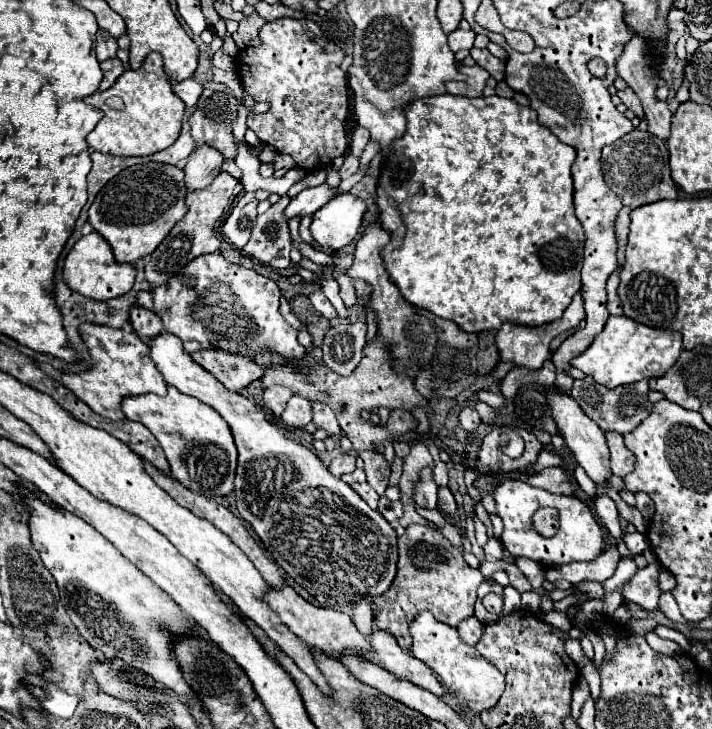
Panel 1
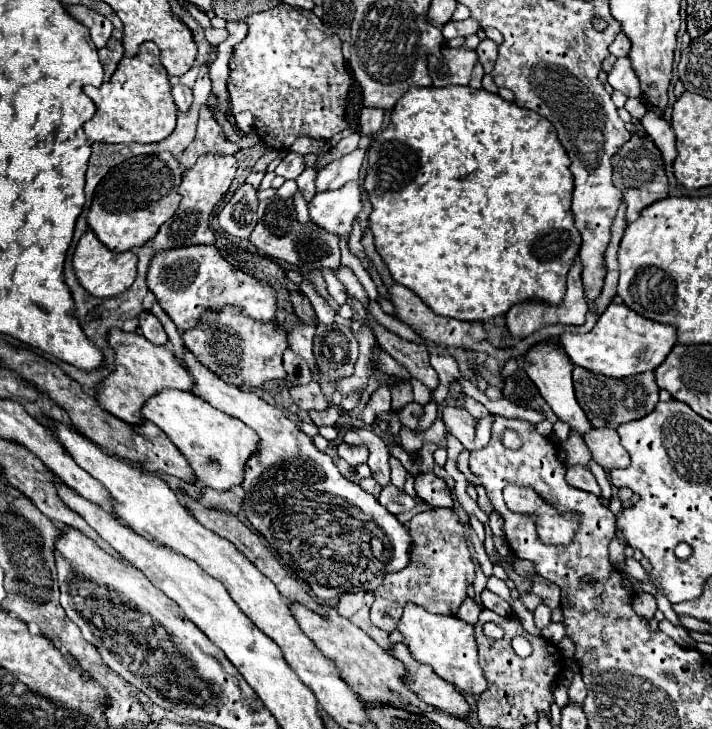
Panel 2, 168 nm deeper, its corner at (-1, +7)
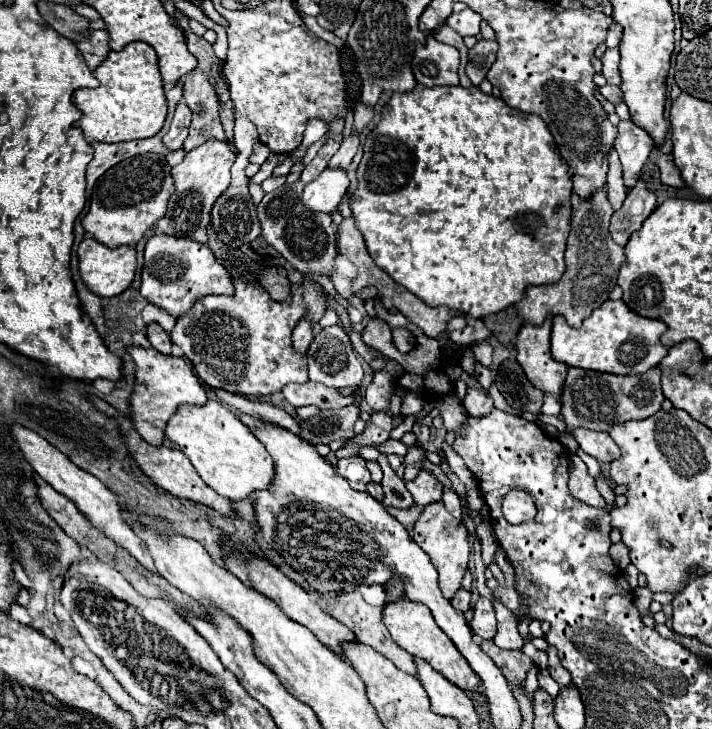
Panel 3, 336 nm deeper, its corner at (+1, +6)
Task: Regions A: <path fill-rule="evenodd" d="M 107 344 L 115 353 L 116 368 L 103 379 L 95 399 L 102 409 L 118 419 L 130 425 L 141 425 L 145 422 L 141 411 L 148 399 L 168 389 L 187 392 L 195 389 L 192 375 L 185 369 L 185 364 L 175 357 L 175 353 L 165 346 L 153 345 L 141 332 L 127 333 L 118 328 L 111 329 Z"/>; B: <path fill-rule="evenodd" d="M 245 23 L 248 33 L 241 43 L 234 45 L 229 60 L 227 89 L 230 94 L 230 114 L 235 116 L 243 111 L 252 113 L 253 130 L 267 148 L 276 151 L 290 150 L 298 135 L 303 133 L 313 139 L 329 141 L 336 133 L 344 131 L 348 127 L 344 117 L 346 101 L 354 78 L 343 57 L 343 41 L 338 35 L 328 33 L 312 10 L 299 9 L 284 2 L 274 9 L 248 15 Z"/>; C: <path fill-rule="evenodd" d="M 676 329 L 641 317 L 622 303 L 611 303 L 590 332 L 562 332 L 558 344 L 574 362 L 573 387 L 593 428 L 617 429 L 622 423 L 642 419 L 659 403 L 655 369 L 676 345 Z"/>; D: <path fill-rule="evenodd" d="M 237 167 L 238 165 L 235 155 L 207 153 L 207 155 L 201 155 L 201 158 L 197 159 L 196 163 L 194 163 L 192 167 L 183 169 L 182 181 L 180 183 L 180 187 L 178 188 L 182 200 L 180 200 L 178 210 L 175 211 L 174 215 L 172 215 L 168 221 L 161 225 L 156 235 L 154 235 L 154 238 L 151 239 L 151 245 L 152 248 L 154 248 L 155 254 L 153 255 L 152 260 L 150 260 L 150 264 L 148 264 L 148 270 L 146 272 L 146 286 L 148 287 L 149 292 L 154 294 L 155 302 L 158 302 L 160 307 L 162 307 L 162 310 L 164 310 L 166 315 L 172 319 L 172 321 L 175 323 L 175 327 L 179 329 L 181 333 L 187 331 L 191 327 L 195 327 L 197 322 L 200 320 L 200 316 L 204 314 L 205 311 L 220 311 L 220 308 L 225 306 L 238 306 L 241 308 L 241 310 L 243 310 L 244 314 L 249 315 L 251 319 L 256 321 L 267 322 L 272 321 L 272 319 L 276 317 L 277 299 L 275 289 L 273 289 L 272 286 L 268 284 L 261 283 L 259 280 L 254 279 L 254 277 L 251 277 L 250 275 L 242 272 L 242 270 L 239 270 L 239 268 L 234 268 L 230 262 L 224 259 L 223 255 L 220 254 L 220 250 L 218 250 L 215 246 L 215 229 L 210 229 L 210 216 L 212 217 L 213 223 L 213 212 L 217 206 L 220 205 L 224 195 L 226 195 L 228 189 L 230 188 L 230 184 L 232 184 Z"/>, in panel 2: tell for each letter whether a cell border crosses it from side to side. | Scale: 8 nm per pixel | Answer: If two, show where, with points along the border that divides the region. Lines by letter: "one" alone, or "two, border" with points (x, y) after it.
A: one
B: one
C: two, border (575, 366), (583, 366), (594, 372), (616, 378), (630, 376), (645, 370), (654, 370)
D: two, border (214, 244), (191, 244), (155, 252)

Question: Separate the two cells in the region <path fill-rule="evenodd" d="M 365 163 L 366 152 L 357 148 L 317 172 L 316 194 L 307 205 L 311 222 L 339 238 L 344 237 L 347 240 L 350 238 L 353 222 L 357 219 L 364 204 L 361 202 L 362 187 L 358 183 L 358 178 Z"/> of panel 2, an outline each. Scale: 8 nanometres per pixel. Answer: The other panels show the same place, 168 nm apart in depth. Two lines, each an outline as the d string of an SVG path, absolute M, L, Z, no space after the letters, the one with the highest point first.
M360 148L354 149L354 151L344 154L344 157L323 167L317 172L317 179L315 179L316 192L330 191L340 189L345 183L358 181L360 170L364 168L366 163L366 152Z
M356 181L345 183L340 189L316 192L307 205L311 222L348 240L353 222L363 208L361 189Z

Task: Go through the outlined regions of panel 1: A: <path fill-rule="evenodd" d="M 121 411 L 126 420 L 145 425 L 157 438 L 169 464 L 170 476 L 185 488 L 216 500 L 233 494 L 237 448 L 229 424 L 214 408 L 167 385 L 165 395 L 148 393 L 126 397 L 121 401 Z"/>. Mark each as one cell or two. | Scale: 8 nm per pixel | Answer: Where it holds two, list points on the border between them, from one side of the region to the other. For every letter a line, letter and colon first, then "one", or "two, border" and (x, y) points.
A: one

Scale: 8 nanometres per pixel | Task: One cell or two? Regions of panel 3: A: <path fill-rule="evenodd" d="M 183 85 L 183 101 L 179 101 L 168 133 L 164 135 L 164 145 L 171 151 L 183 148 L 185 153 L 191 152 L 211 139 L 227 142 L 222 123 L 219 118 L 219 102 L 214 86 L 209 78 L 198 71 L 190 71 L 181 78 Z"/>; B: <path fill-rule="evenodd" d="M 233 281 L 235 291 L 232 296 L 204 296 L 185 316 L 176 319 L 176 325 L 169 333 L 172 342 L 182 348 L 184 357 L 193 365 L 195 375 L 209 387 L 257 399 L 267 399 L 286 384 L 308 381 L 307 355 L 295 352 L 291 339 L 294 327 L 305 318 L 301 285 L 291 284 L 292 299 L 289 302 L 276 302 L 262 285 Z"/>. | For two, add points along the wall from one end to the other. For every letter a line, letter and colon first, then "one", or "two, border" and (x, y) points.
A: two, border (183, 101), (191, 112), (188, 132), (182, 142), (183, 147)
B: one

